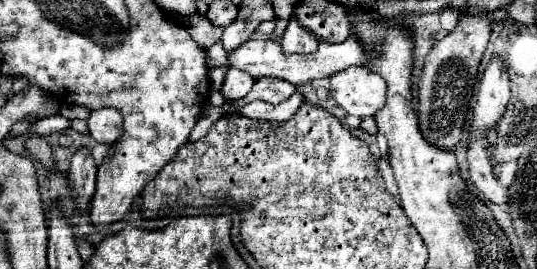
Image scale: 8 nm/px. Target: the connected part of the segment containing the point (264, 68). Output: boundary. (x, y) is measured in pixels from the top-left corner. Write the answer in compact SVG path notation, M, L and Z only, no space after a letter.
M349 36L349 40L339 42L339 44L321 42L317 52L313 52L313 54L285 54L283 48L279 46L279 42L275 42L275 40L247 40L245 44L241 44L239 48L235 48L233 52L227 54L227 68L243 70L243 72L251 74L253 78L273 76L273 78L283 78L291 84L301 84L301 82L309 82L313 78L327 78L329 74L345 70L345 66L359 66L359 64L363 66L365 58L367 56L355 36Z

